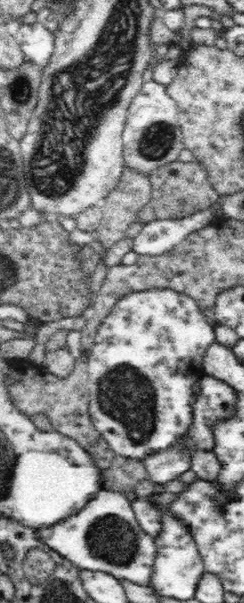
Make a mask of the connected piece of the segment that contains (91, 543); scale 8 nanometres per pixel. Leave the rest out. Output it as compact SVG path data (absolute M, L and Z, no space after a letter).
M104 488L84 511L39 533L51 552L60 554L81 571L104 572L122 583L152 585L160 547L140 527L132 502L122 493Z

